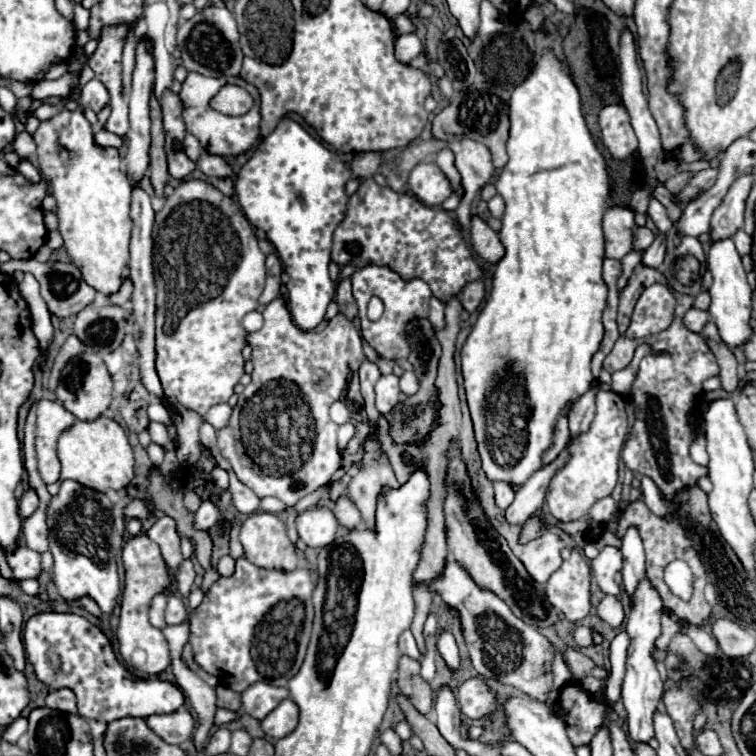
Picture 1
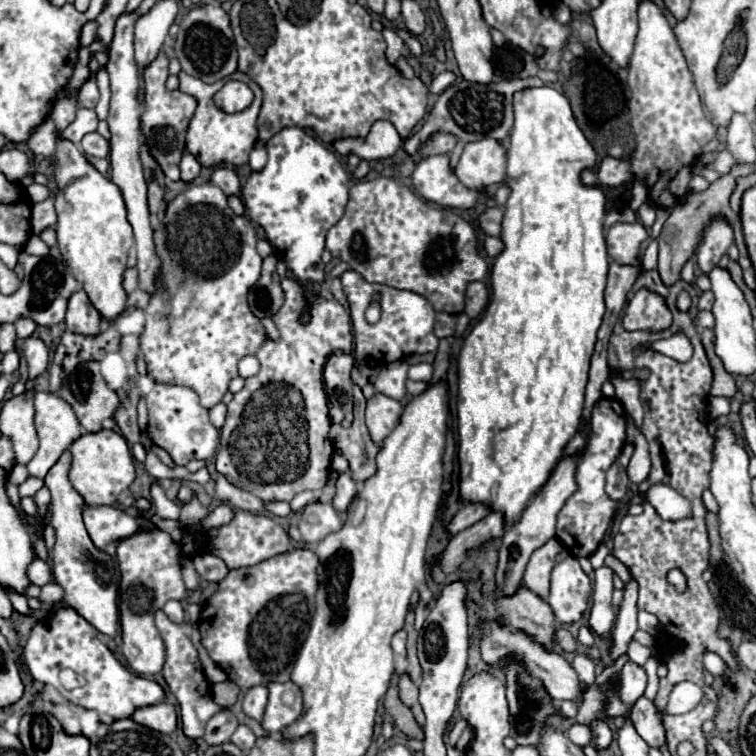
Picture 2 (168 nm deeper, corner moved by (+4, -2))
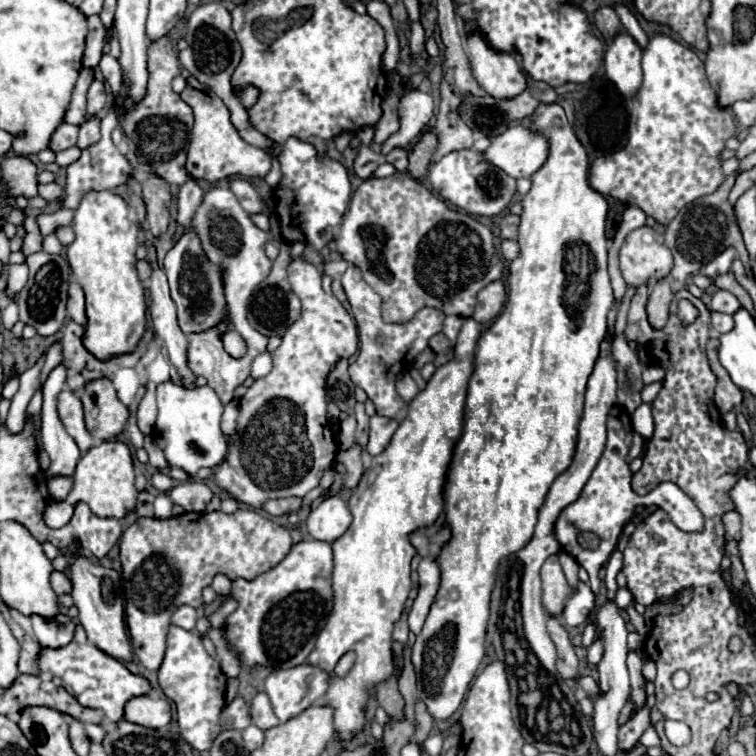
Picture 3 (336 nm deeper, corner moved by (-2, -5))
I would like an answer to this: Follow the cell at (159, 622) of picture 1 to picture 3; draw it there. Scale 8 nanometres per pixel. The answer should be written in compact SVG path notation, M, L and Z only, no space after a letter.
M170 626L168 642L166 642L166 656L158 670L158 684L162 686L164 694L176 702L178 710L178 726L180 736L196 750L204 752L210 750L212 742L220 734L218 718L224 710L224 690L226 690L226 676L220 670L216 658L212 658L198 634L188 632L180 626Z

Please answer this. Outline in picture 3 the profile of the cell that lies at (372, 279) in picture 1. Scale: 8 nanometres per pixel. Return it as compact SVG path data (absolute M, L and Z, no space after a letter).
M350 266L344 272L342 286L344 286L348 302L352 306L352 314L356 318L358 336L360 336L358 360L352 362L350 370L348 370L350 378L376 404L376 412L380 416L396 418L398 422L402 422L406 418L408 404L396 394L396 388L394 388L396 376L412 368L414 358L428 348L428 340L432 336L436 336L438 332L442 332L446 316L436 308L422 308L408 322L388 324L382 320L382 298L364 282L364 278L356 266Z

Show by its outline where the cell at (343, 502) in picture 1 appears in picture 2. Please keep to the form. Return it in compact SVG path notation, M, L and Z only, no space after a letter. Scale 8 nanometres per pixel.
M350 471L340 473L336 481L336 495L332 499L332 505L336 507L336 511L346 511L356 493L358 493L358 483L352 479L352 473Z

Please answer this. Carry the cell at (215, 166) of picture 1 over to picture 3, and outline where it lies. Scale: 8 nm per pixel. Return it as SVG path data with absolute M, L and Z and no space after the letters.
M238 178L238 180L232 180L230 182L230 190L236 194L238 202L242 204L242 208L248 212L248 214L254 214L254 212L262 212L264 210L264 202L262 198L256 194L256 190L252 188L250 182Z

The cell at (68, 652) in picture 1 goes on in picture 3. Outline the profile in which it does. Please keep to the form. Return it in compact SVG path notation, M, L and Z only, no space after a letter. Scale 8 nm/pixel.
M80 624L76 626L76 632L74 632L74 638L72 638L70 644L62 646L62 648L42 648L40 650L38 668L40 668L40 672L44 672L44 670L50 670L50 672L52 670L80 670L86 676L94 678L98 682L98 686L96 688L90 688L90 692L76 694L68 684L64 684L64 688L68 692L72 692L82 706L100 708L112 722L118 722L118 720L124 718L124 708L126 708L128 700L132 700L136 696L150 694L150 690L152 690L152 684L144 676L132 674L122 662L118 662L116 658L104 654L98 646L94 646L92 642L88 642L86 632L84 632L84 628Z

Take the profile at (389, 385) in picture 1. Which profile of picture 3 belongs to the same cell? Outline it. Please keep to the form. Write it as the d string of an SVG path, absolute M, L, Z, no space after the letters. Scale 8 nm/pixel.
M378 414L372 416L370 418L370 440L368 440L366 452L372 454L372 456L380 454L388 446L388 442L390 442L392 434L396 432L396 428L398 428L398 422L392 420L392 418L378 416Z

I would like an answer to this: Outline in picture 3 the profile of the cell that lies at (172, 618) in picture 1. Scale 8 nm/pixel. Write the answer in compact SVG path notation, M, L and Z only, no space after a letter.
M180 606L174 616L172 616L172 624L184 628L184 630L194 630L198 620L198 612L192 606Z

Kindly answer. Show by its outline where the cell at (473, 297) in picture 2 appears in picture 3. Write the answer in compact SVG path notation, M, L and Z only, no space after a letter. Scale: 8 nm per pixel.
M496 280L478 292L478 306L476 306L472 318L476 322L486 324L500 314L500 310L504 308L504 302L506 302L504 284L500 280Z

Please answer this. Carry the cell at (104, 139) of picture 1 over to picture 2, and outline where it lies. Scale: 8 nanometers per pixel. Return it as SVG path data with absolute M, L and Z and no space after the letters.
M94 131L94 133L88 133L82 137L82 151L88 155L104 159L104 157L108 157L110 147L108 147L108 141L100 133Z

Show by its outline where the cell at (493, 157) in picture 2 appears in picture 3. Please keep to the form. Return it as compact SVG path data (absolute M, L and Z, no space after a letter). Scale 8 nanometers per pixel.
M510 126L504 134L492 138L482 156L486 164L500 168L514 180L530 178L546 162L548 144L524 126Z

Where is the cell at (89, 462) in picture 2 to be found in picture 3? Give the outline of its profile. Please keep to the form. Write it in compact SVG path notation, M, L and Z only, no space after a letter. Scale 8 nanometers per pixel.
M106 440L94 448L90 448L78 462L74 474L74 486L66 500L56 502L52 510L44 512L44 522L50 528L62 528L70 522L74 514L74 506L84 502L96 516L112 516L122 518L126 512L134 510L138 490L134 488L134 462L130 448L120 440Z

